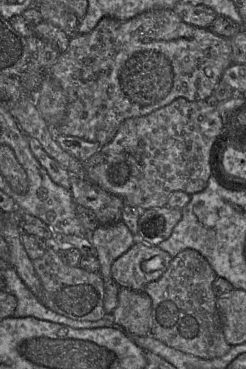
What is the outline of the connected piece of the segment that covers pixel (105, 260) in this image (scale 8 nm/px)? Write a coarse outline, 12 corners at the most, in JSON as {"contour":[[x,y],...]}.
{"contour":[[122,220],[89,234],[104,282],[113,262],[131,248],[134,235]]}

